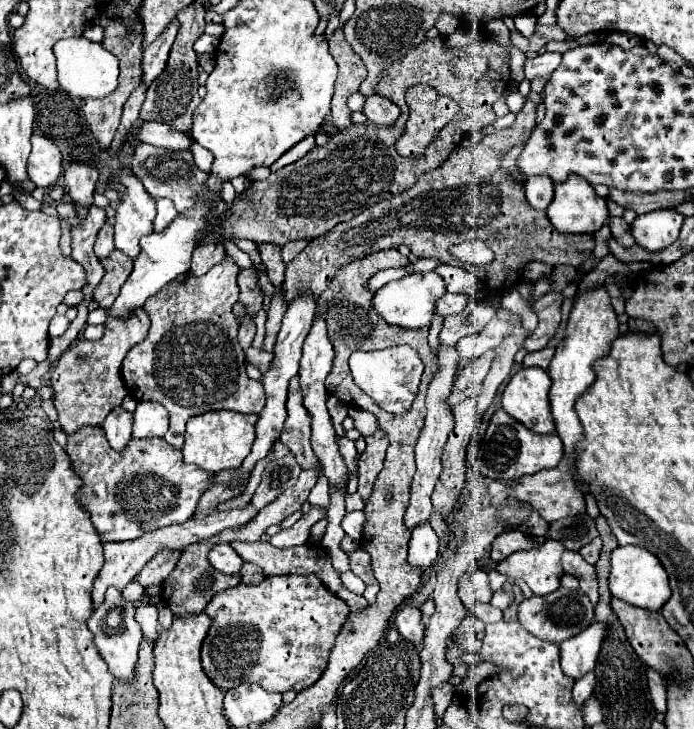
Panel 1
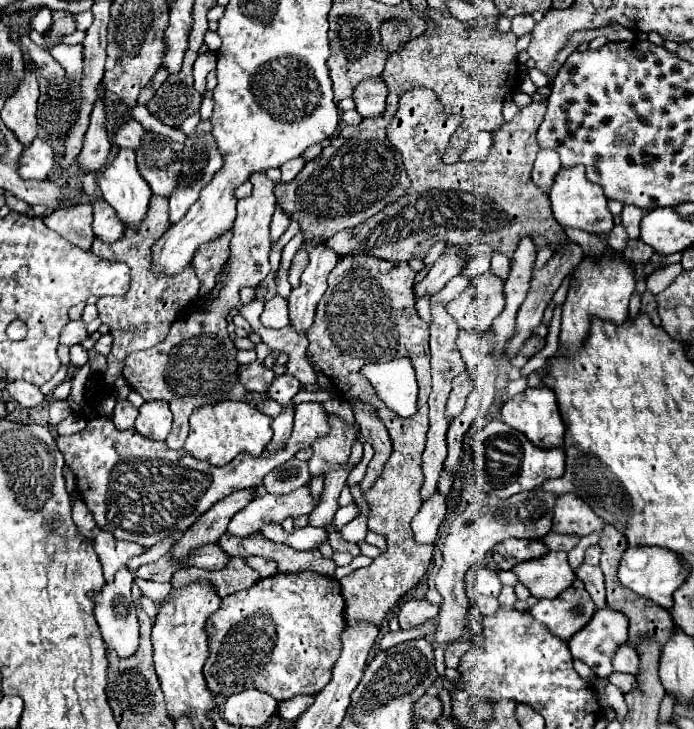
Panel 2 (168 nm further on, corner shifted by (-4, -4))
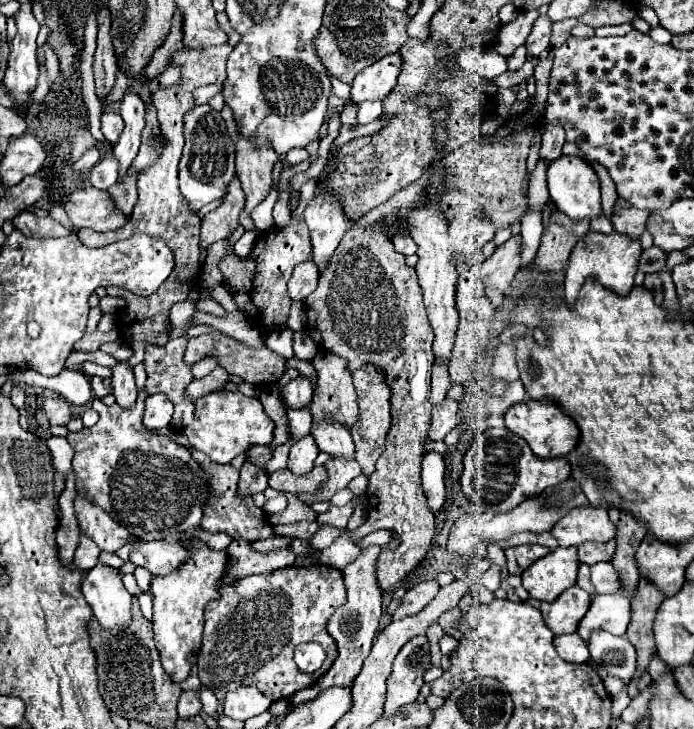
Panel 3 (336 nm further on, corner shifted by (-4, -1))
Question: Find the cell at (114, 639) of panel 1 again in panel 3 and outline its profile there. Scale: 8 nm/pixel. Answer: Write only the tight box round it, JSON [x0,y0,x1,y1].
[80,564,132,628]

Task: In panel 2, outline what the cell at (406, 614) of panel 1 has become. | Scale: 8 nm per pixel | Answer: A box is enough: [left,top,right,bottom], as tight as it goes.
[398,599,440,629]

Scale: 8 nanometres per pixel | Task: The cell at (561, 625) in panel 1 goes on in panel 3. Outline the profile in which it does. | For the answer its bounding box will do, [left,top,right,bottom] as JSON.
[540,586,590,634]

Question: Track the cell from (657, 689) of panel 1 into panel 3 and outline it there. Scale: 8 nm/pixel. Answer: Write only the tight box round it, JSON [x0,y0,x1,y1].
[588,632,636,686]

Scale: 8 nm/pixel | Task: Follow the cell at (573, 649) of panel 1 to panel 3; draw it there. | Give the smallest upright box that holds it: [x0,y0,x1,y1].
[578,594,630,640]

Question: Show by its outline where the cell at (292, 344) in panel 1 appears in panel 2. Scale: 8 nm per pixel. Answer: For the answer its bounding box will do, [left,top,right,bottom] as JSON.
[288,245,338,335]

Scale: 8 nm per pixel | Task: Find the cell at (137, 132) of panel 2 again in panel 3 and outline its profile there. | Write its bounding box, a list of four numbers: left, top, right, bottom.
[102,112,124,144]

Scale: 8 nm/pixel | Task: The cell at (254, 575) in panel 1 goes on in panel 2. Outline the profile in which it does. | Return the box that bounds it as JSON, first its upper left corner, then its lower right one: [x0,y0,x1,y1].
[246,557,276,577]

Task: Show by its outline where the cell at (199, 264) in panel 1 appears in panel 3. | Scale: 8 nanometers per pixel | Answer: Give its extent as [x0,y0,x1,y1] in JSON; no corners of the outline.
[200,176,244,248]

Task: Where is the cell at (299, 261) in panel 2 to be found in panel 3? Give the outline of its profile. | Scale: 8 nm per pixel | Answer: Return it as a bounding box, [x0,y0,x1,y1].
[288,262,318,302]

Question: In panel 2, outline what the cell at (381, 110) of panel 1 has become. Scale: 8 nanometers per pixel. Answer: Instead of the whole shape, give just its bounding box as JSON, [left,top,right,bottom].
[352,77,388,119]

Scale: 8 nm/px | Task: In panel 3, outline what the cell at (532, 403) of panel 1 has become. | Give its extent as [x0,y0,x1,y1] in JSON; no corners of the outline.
[504,400,580,460]

